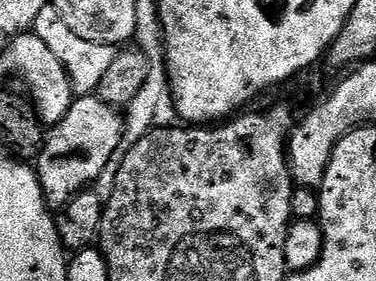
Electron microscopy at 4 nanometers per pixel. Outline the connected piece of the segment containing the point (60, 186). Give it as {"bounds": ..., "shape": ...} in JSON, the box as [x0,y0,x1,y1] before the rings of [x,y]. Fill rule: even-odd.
{"bounds":[38,94,125,209],"shape":[[[84,94],[73,99],[70,114],[51,129],[51,139],[45,143],[38,157],[38,175],[53,209],[63,209],[73,197],[91,185],[88,184],[91,180],[98,179],[111,166],[112,159],[117,159],[125,125],[121,109],[101,100],[99,95]]]}

